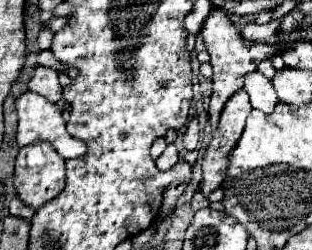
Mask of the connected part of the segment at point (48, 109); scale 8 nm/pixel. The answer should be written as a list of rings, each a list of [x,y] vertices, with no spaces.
[[[31,91],[23,93],[17,99],[17,115],[19,115],[19,127],[17,127],[17,143],[19,143],[19,147],[31,145],[35,141],[49,141],[63,159],[75,159],[75,157],[81,157],[81,155],[87,153],[85,141],[75,139],[75,137],[71,137],[67,133],[65,119],[61,115],[59,105],[45,101],[45,97],[41,97],[37,93],[31,93]]]

